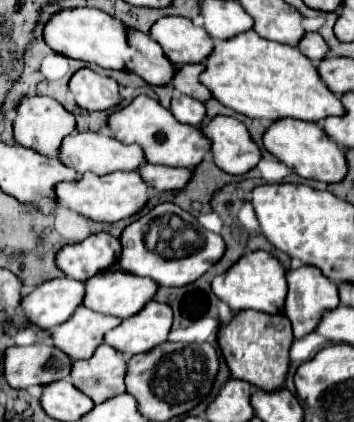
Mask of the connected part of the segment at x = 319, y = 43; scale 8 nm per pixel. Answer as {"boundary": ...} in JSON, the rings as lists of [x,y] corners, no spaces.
{"boundary":[[[307,32],[303,36],[303,42],[299,42],[299,50],[309,58],[309,60],[317,60],[321,62],[327,52],[329,52],[329,46],[327,42],[317,34],[317,32]]]}

